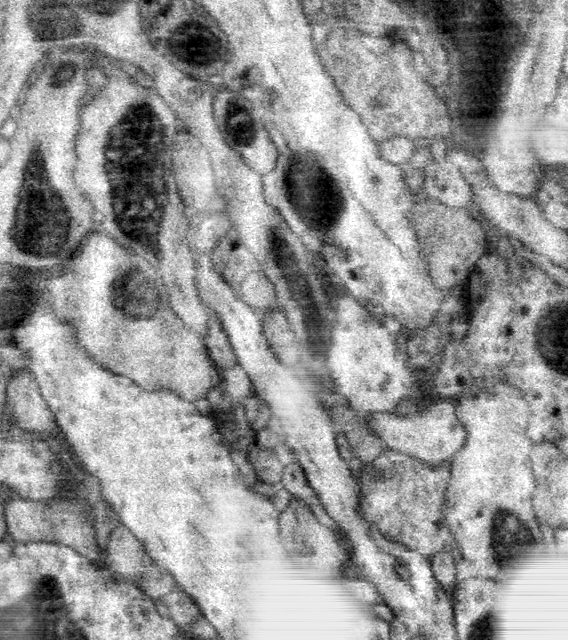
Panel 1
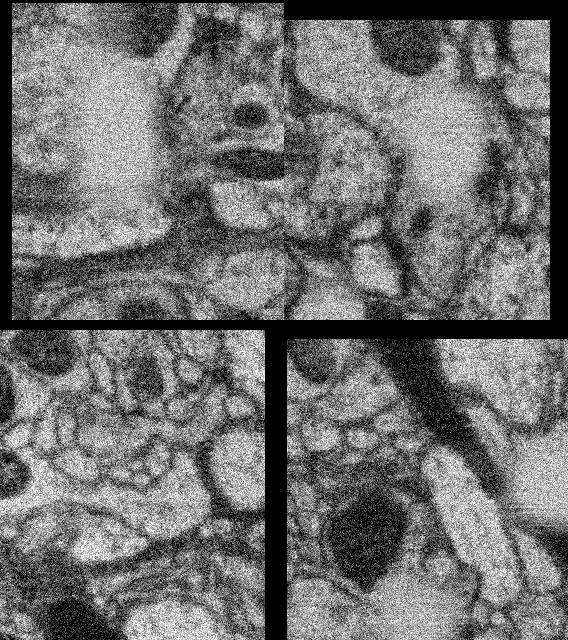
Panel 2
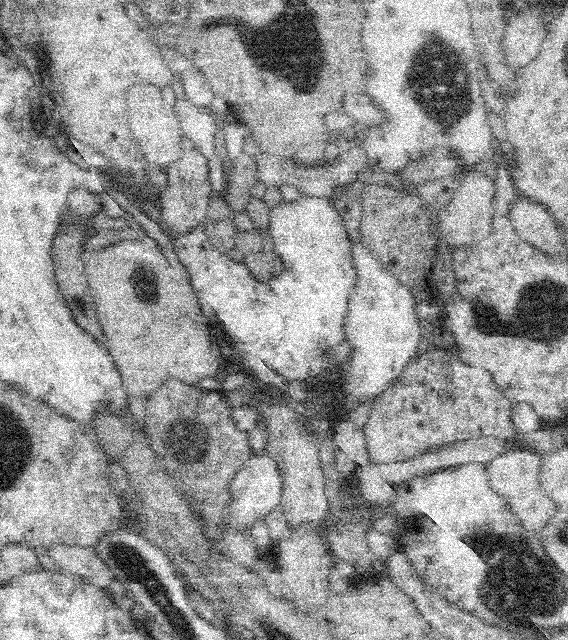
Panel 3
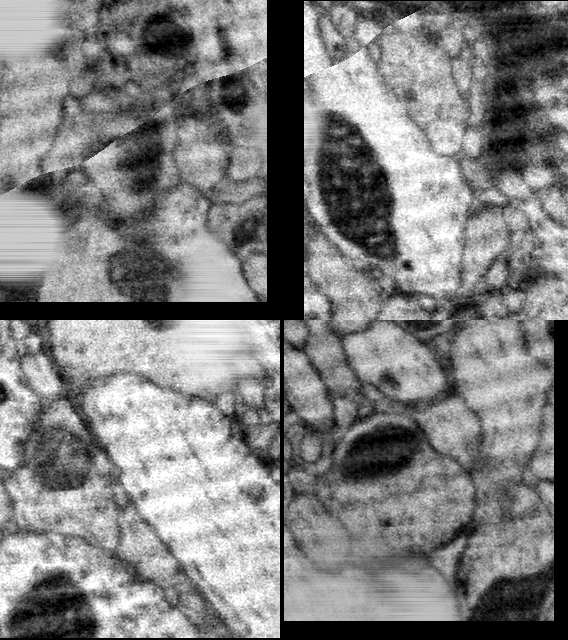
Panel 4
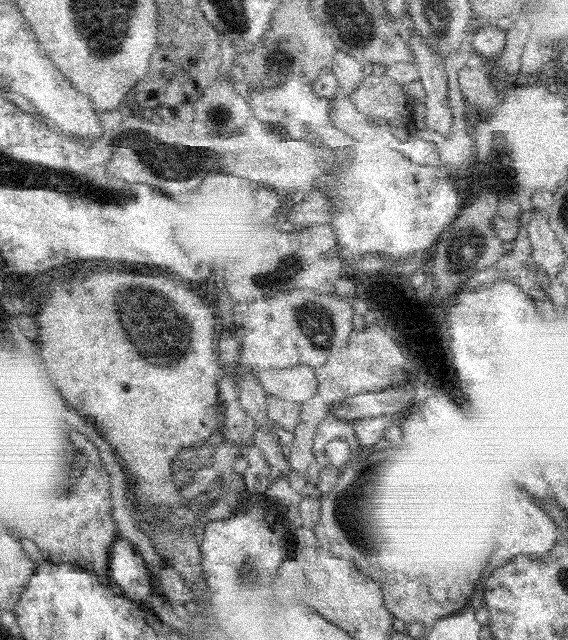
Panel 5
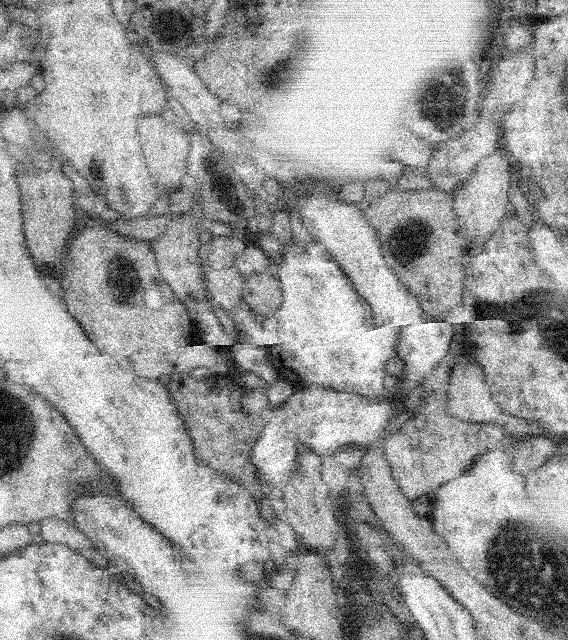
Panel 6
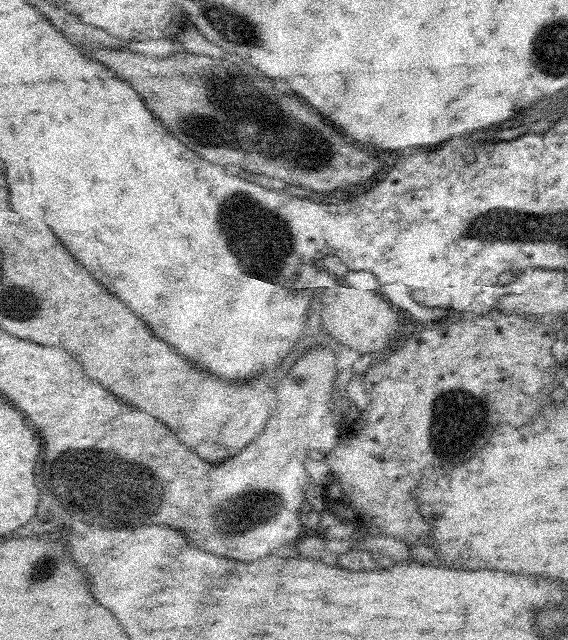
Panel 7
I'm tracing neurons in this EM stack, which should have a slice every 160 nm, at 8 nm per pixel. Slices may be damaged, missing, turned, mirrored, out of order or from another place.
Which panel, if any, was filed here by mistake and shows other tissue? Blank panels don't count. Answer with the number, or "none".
7

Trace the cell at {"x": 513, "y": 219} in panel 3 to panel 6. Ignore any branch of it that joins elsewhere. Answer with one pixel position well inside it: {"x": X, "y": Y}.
{"x": 545, "y": 245}

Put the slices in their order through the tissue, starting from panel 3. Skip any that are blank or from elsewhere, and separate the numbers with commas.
3, 6, 1, 4, 5, 2

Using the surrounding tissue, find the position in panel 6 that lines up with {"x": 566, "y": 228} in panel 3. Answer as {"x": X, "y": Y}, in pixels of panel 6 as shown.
{"x": 566, "y": 243}

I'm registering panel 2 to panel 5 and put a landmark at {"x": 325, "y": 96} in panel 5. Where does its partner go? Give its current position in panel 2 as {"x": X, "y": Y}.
{"x": 35, "y": 425}

